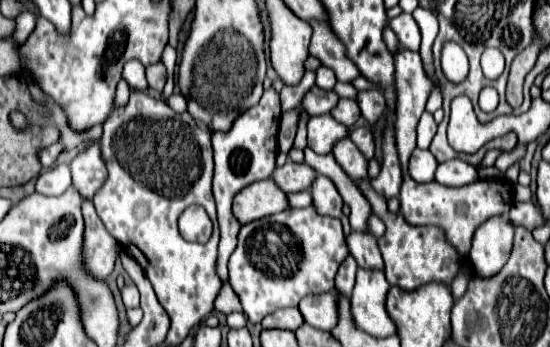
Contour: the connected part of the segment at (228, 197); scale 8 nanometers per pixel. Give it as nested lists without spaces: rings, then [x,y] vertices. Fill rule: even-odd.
[[[268,88],[262,100],[246,110],[234,124],[230,132],[212,132],[212,148],[214,148],[214,180],[212,190],[216,198],[218,210],[218,226],[220,226],[220,244],[218,244],[218,260],[216,260],[216,274],[222,282],[228,280],[228,258],[236,248],[236,236],[240,230],[240,222],[232,216],[232,198],[238,190],[246,188],[254,180],[264,180],[272,176],[276,166],[276,134],[280,126],[280,96],[274,88]]]

